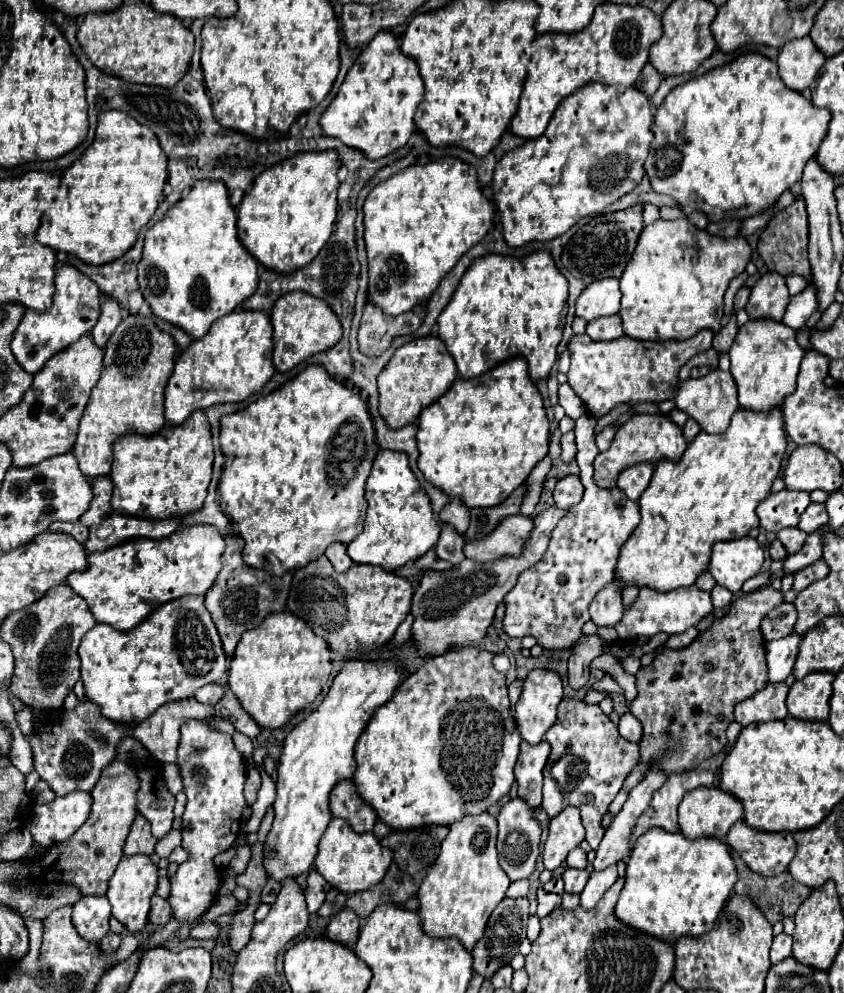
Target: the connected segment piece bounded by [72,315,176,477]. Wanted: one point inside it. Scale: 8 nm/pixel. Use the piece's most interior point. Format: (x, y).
(129, 398)

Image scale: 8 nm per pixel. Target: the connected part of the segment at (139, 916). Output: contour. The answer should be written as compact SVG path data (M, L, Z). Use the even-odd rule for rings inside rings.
M144 855L122 857L116 873L112 875L106 897L112 905L112 915L130 931L140 931L148 921L150 897L156 893L156 881L158 881L158 867L152 863L150 857L144 857Z

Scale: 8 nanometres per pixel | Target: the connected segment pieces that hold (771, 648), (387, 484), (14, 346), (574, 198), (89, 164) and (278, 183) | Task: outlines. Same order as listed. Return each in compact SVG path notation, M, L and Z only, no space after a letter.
M790 633L782 639L774 639L766 643L766 659L768 659L768 683L784 681L796 661L798 645L802 641L800 633Z
M380 451L366 481L368 511L362 533L348 545L348 555L354 563L378 565L394 571L410 559L418 559L434 547L440 533L440 523L432 513L428 493L420 489L418 479L408 467L408 455L396 451Z
M62 265L56 271L56 293L52 299L52 307L44 313L28 309L10 343L10 349L22 369L32 375L38 373L54 353L66 349L84 333L90 333L100 317L100 301L102 293L100 289L96 289L96 283L90 277L84 277L84 273L80 273L72 265Z
M588 83L584 89L566 97L544 135L524 141L520 147L508 151L496 165L492 189L504 227L504 241L510 247L522 247L528 241L546 241L564 235L582 217L592 215L630 193L646 175L644 159L654 141L652 133L654 113L650 99L636 87Z
M104 111L98 115L96 137L92 145L82 153L78 161L74 161L62 175L58 187L40 191L40 211L42 223L36 231L36 241L54 249L76 255L78 259L90 265L104 265L118 257L122 257L138 237L138 231L152 219L158 203L162 201L162 189L168 177L168 157L160 149L160 141L152 129L136 123L136 119L128 117L120 111Z
M334 149L306 151L306 153L296 153L284 159L282 163L264 169L256 177L252 189L244 195L242 203L238 205L238 235L244 247L262 265L278 273L292 273L294 269L308 265L318 255L318 251L326 245L336 223L336 209L338 209L336 193L340 185L338 169L340 169L340 159Z

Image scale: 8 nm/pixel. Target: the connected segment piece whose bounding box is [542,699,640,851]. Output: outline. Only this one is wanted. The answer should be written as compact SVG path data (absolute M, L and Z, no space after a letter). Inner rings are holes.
M562 699L560 707L558 707L558 719L548 729L544 739L552 745L552 753L550 753L550 759L548 759L546 767L544 767L542 809L550 817L560 813L560 787L550 775L552 761L558 761L564 755L580 757L580 761L584 765L582 767L582 775L580 775L576 787L572 787L570 791L562 793L564 795L562 799L566 799L566 805L574 805L574 807L580 809L582 823L586 827L586 843L590 845L590 849L596 851L600 841L602 841L602 835L604 835L602 817L604 817L608 805L614 801L616 793L620 791L626 775L636 765L636 761L640 757L638 745L634 745L630 741L624 741L618 735L618 727L608 719L608 715L604 715L598 705L586 705L582 699Z

